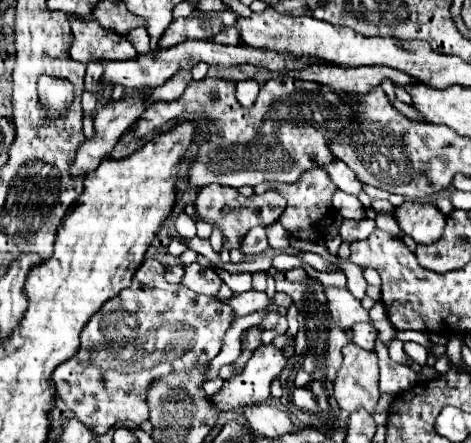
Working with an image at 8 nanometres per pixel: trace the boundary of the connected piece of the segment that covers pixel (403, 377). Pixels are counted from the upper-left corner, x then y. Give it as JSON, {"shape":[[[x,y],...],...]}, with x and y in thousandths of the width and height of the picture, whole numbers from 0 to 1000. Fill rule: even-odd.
{"shape":[[[798,761],[798,783],[803,801],[803,828],[807,828],[807,883],[811,887],[832,887],[845,892],[849,883],[866,883],[883,865],[883,837],[866,833],[862,824],[837,819],[824,806],[824,783],[811,774],[807,761]]]}

